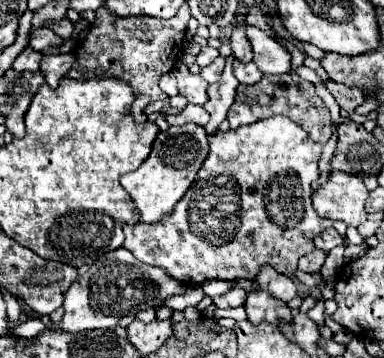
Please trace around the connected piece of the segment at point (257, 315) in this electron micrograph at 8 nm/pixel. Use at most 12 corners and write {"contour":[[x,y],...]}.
{"contour":[[266,290],[248,292],[248,320],[276,324],[292,310]]}

